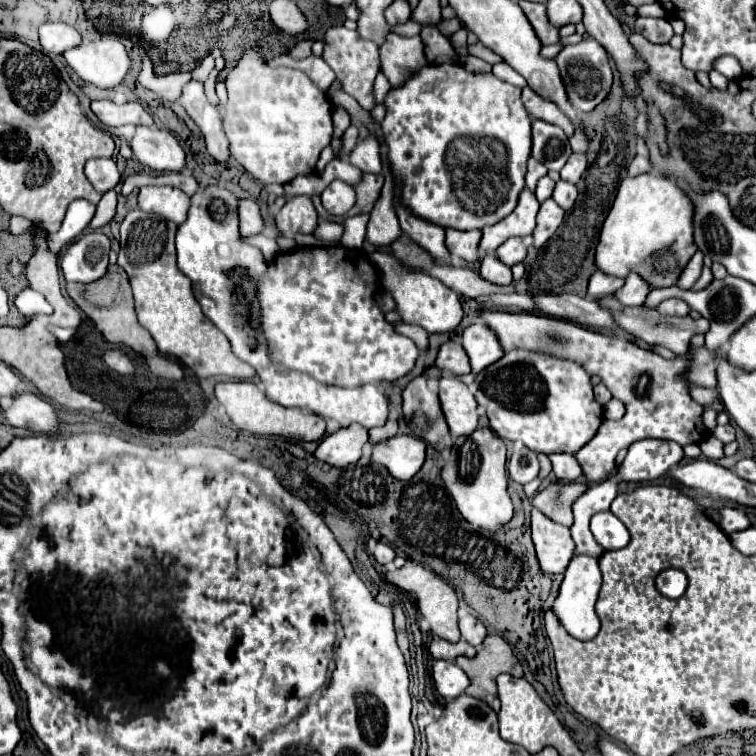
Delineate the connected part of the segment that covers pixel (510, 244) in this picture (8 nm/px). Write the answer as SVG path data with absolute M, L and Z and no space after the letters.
M512 237L512 239L508 239L504 245L500 245L500 247L496 249L496 257L498 257L500 261L504 261L504 265L512 267L512 265L520 263L520 261L526 257L526 247L524 247L522 239Z

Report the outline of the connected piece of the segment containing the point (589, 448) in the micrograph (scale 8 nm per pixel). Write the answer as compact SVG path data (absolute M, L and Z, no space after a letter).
M478 307L478 323L488 325L496 333L504 353L512 349L532 349L534 353L550 353L552 357L576 361L588 375L598 375L610 389L612 397L626 405L626 415L620 421L604 419L592 441L576 453L576 459L584 469L584 477L590 483L606 479L614 471L616 453L620 449L628 449L638 439L672 439L686 445L692 441L700 443L708 437L706 427L702 425L702 405L692 401L688 395L688 383L716 387L716 367L726 359L724 349L708 351L704 347L690 345L686 355L668 360L622 337L594 333L580 325L572 325L572 321L560 321L556 317L536 313L508 313Z

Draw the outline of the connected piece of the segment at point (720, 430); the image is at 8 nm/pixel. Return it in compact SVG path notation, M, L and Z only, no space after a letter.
M731 424L717 425L713 435L726 444L736 439L736 430Z

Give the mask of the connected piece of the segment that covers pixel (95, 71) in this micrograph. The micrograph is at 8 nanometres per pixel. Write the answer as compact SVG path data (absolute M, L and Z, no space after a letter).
M100 39L82 43L64 53L76 75L100 89L118 87L130 71L130 57L118 39Z

